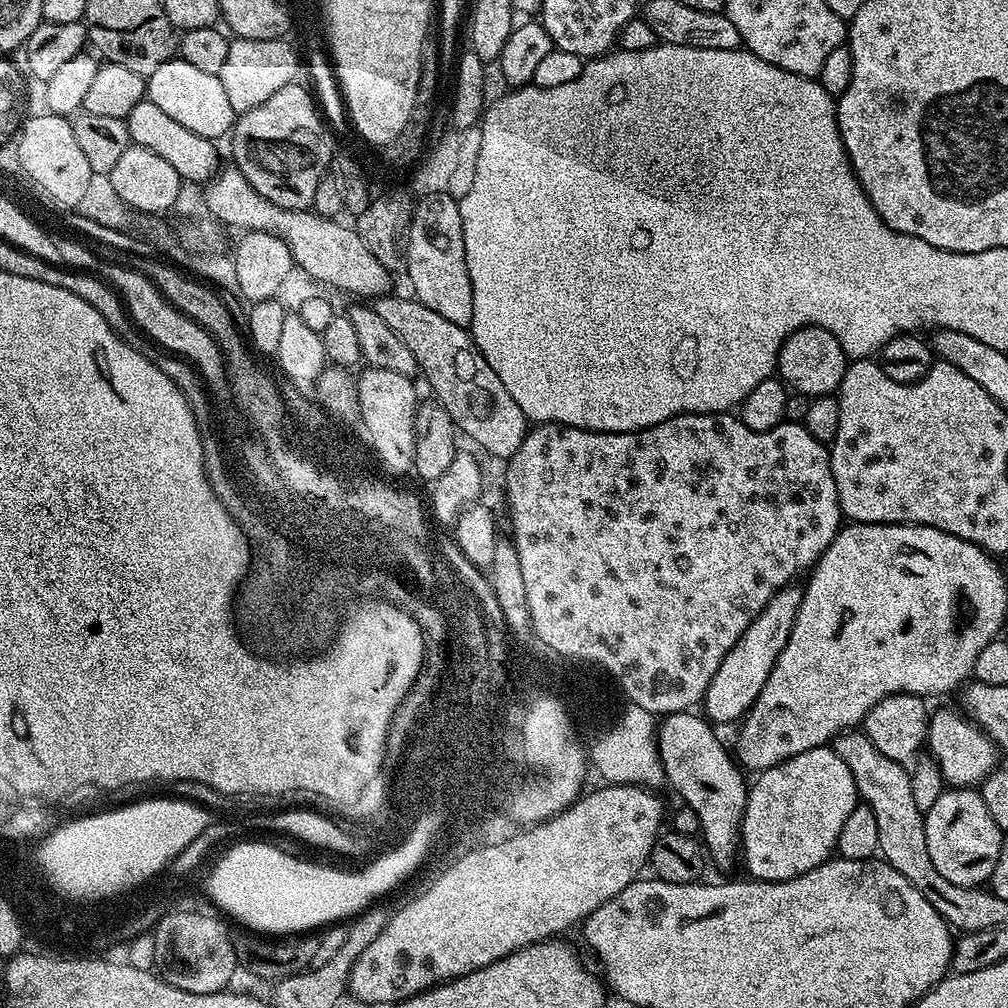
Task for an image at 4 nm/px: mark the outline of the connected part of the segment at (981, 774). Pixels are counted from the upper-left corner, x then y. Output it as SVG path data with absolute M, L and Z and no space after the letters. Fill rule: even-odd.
M940 708L931 713L926 748L932 751L945 785L953 788L979 786L998 767L996 743L960 710L955 712L952 708Z

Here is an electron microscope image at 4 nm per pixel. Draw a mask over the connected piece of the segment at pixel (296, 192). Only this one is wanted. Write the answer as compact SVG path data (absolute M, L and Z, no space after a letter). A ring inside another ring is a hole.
M293 82L282 86L278 94L270 94L262 106L241 112L232 125L231 163L274 206L290 210L308 210L313 207L312 199L320 179L333 162L332 140L334 133L314 99L313 93Z

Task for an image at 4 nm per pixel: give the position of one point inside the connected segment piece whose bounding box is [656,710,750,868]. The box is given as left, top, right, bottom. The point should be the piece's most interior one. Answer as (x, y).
(696, 765)

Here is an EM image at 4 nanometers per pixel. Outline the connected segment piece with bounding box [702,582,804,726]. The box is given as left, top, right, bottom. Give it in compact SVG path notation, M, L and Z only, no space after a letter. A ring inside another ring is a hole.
M793 582L776 592L762 614L758 614L758 618L754 618L750 626L746 626L742 638L738 638L726 658L722 658L722 666L718 666L714 678L710 678L710 686L705 690L702 701L703 715L713 725L735 725L748 715L752 703L758 698L758 694L762 694L762 686L766 686L766 678L770 678L770 670L774 670L778 654L782 654L790 638L790 630L794 630L794 622L798 618L798 610L804 597L804 588L798 585L799 583Z

